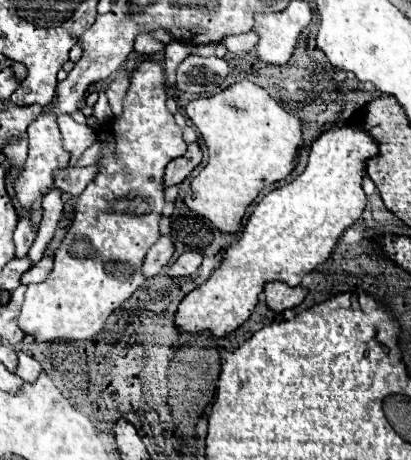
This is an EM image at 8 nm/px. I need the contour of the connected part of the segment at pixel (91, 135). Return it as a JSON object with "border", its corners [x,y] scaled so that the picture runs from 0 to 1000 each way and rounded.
{"border":[[[144,252],[144,283],[153,291],[158,326],[173,330],[168,361],[187,361],[197,335],[236,304],[231,287],[212,270],[187,270],[173,252]]]}

